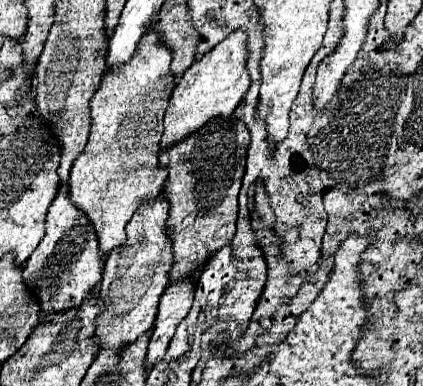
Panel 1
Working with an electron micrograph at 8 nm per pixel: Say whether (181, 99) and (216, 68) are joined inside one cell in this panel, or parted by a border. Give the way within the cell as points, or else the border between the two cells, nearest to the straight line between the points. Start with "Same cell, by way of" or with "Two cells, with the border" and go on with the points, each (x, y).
Same cell, by way of (202, 86)

